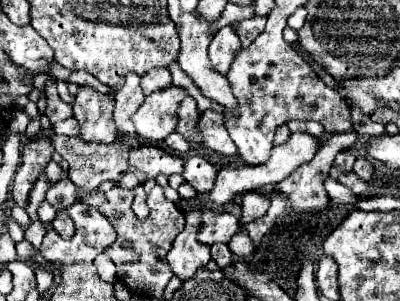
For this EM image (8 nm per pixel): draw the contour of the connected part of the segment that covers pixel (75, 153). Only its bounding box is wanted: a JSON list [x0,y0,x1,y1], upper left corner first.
[28,129,130,193]

